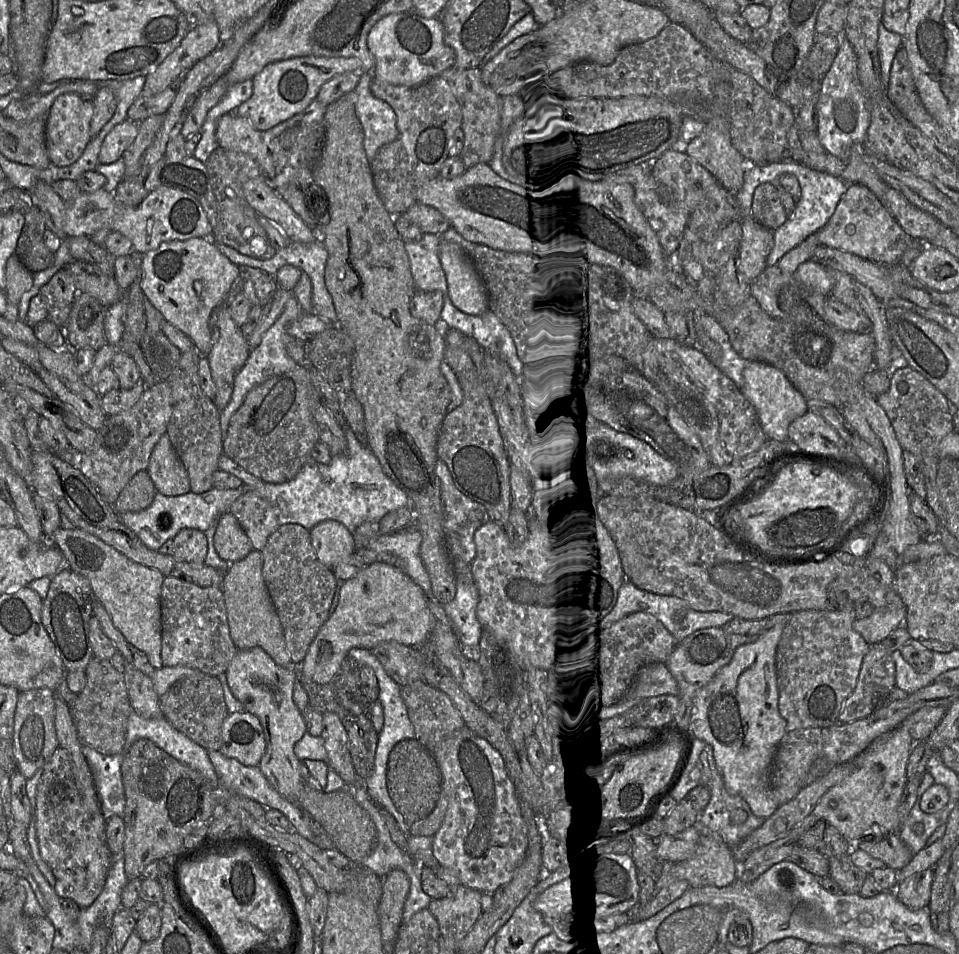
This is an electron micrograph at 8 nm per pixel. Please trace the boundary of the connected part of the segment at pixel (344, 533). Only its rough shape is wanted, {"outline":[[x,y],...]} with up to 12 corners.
{"outline":[[324,520],[309,532],[330,569],[355,552],[353,534]]}

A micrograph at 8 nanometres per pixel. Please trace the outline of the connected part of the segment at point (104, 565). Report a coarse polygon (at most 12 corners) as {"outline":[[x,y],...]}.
{"outline":[[79,528],[50,541],[126,640],[163,666],[165,576]]}

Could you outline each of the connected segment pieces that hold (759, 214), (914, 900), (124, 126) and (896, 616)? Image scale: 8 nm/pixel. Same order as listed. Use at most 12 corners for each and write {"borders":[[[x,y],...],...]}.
{"borders":[[[754,190],[750,214],[771,231],[787,220],[779,191]],[[934,867],[897,885],[895,895],[912,910],[930,901]],[[124,120],[102,143],[98,161],[112,164],[135,141],[142,121]],[[906,607],[877,608],[853,629],[867,644],[884,640],[906,619]]]}

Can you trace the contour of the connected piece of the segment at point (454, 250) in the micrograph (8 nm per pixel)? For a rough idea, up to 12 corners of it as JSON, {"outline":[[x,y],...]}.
{"outline":[[442,238],[439,257],[454,305],[489,310],[488,291],[463,248]]}

